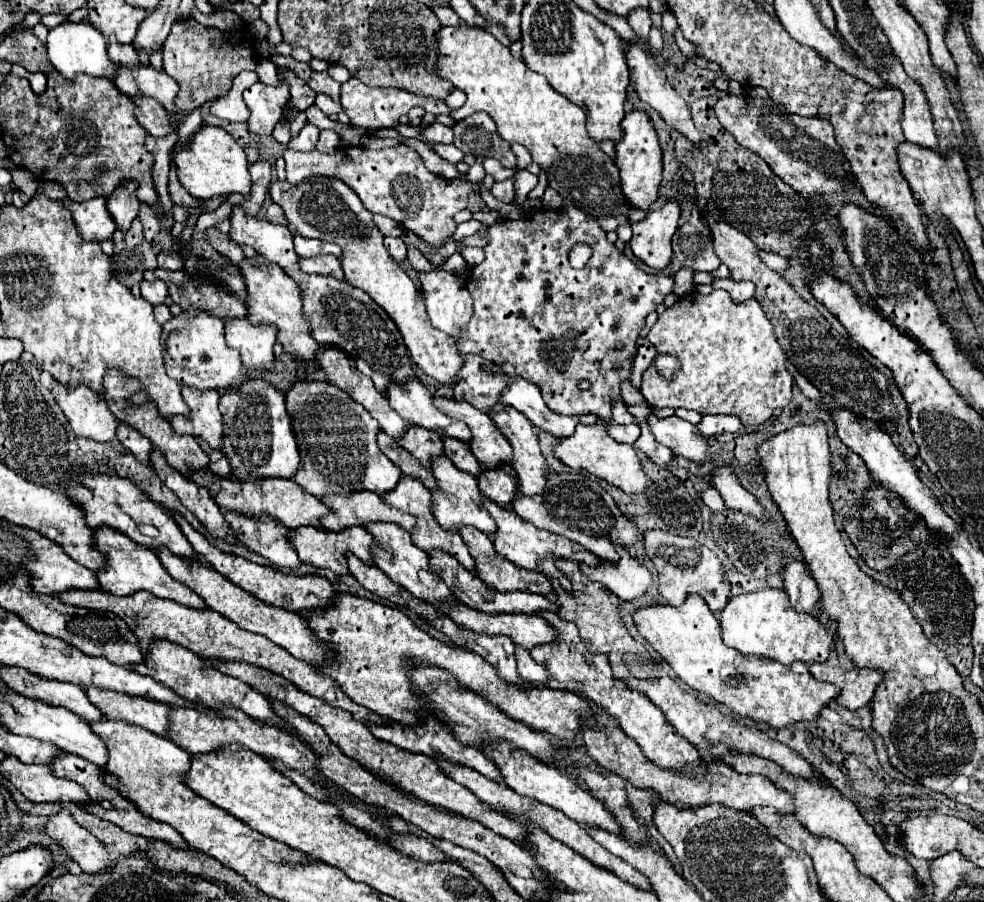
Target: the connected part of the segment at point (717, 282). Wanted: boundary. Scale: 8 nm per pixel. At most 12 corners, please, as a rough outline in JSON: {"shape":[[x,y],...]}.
{"shape":[[714,278],[714,288],[726,290],[734,302],[754,298],[752,282]]}

